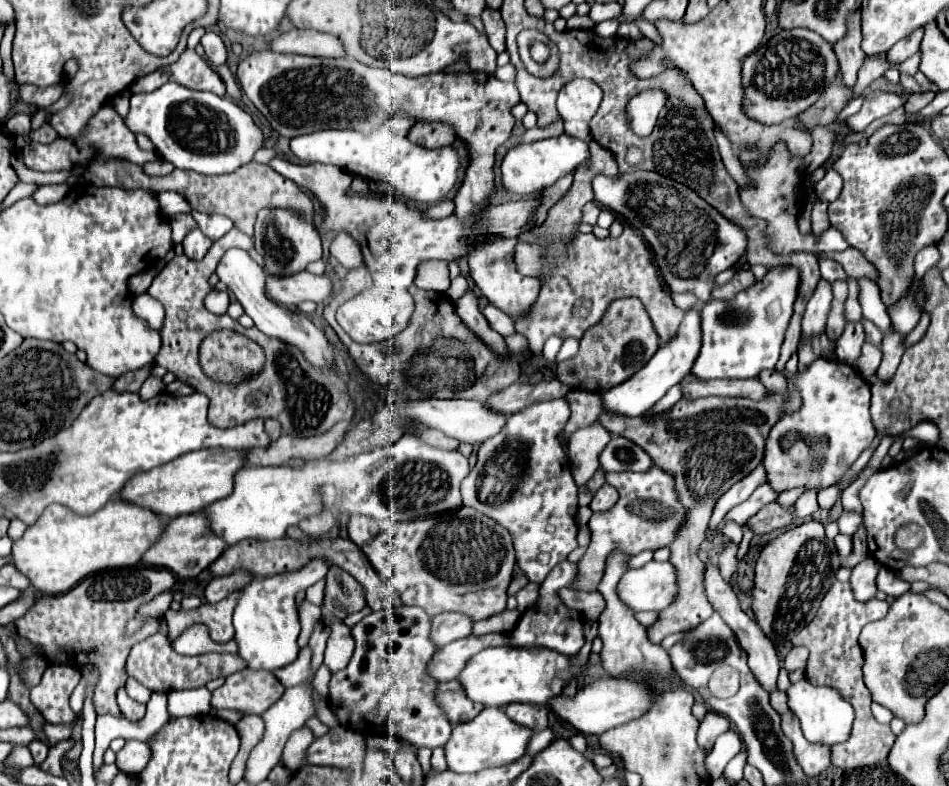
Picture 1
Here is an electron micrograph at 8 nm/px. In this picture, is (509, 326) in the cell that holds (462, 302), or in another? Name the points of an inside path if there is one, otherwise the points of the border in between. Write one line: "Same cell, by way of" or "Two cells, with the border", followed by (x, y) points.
Two cells, with the border (482, 311), (484, 318), (487, 319), (487, 321), (489, 322), (491, 329), (494, 329), (497, 333), (499, 333), (499, 335), (502, 335), (505, 338)

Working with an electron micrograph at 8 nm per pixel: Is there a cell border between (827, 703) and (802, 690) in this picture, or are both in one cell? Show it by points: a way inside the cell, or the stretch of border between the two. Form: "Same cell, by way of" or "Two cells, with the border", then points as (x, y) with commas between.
Same cell, by way of (810, 703)

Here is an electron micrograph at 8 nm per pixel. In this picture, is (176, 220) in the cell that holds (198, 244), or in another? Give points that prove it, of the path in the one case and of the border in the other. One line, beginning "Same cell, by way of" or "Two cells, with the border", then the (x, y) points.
Two cells, with the border (182, 244), (185, 235), (187, 235), (187, 233), (189, 233), (189, 231), (192, 231), (195, 227), (198, 227)

